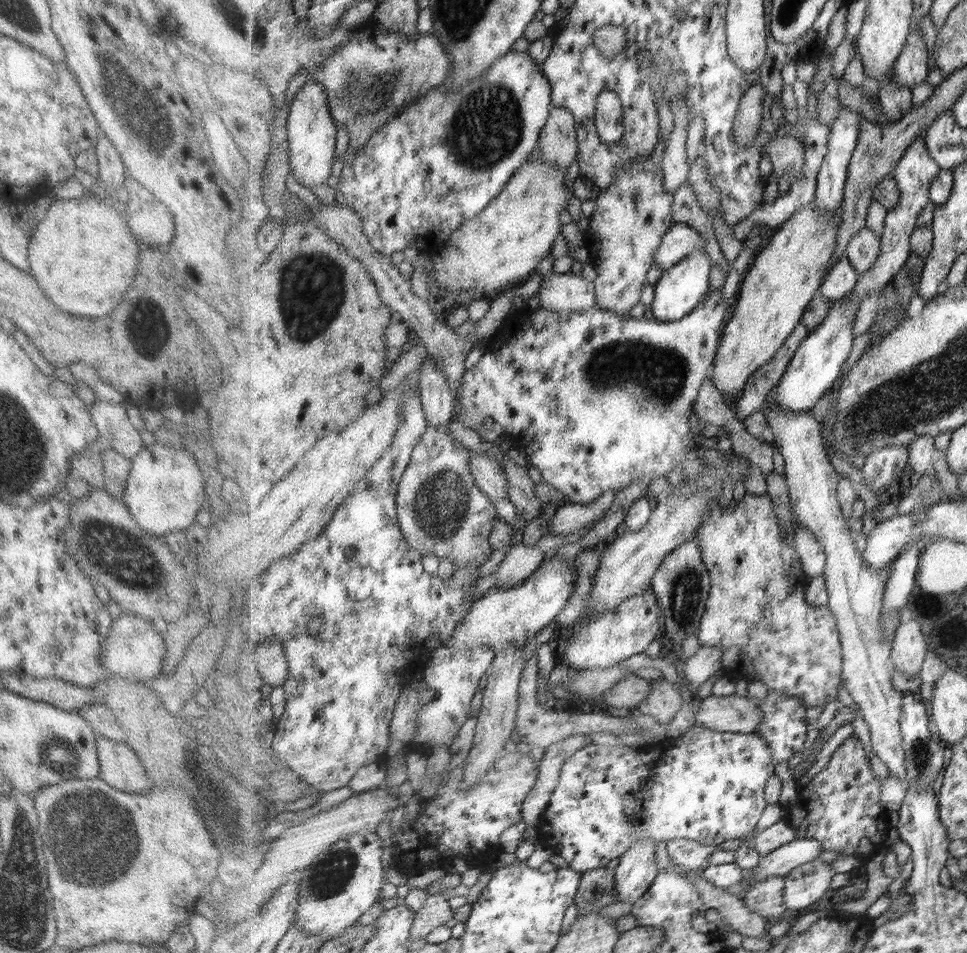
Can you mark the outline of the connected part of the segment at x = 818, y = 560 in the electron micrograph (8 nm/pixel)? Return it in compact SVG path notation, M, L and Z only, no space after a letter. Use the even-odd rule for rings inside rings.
M802 524L794 533L796 548L798 549L806 578L824 576L826 555L823 544L817 540L812 530L802 526Z

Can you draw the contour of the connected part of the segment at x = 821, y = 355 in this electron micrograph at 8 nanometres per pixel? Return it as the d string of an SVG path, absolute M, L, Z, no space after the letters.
M853 295L843 299L843 305L833 304L833 309L829 312L825 323L807 336L799 351L795 353L795 357L791 359L783 378L774 388L774 402L781 409L793 412L810 411L839 380L843 366L851 356L853 344L857 339L857 337L853 338L853 322L859 304L853 299Z

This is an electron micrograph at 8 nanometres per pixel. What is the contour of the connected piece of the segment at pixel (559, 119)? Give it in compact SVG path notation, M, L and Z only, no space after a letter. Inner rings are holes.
M551 107L549 120L539 134L542 160L556 168L569 168L578 158L578 124L568 108Z

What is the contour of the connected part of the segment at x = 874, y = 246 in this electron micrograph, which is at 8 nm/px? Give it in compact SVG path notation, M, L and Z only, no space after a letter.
M866 227L860 230L847 245L846 257L851 260L859 274L871 272L882 251L882 237L877 237L873 230Z

